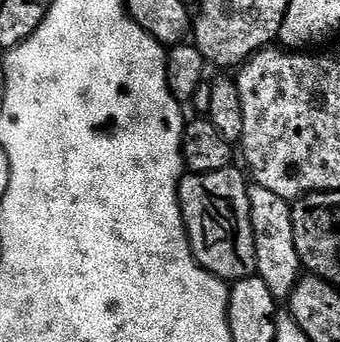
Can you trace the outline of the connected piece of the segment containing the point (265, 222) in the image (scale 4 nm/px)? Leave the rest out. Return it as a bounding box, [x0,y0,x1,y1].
[250,185,301,299]

